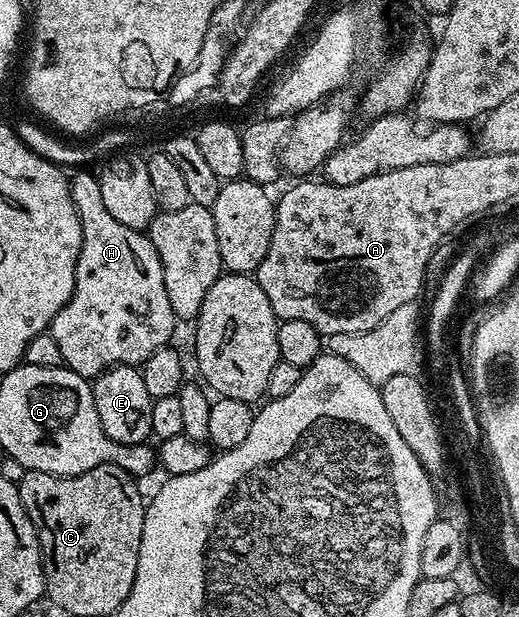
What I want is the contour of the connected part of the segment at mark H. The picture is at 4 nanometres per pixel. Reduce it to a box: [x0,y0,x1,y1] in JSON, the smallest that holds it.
[51,167,175,379]

